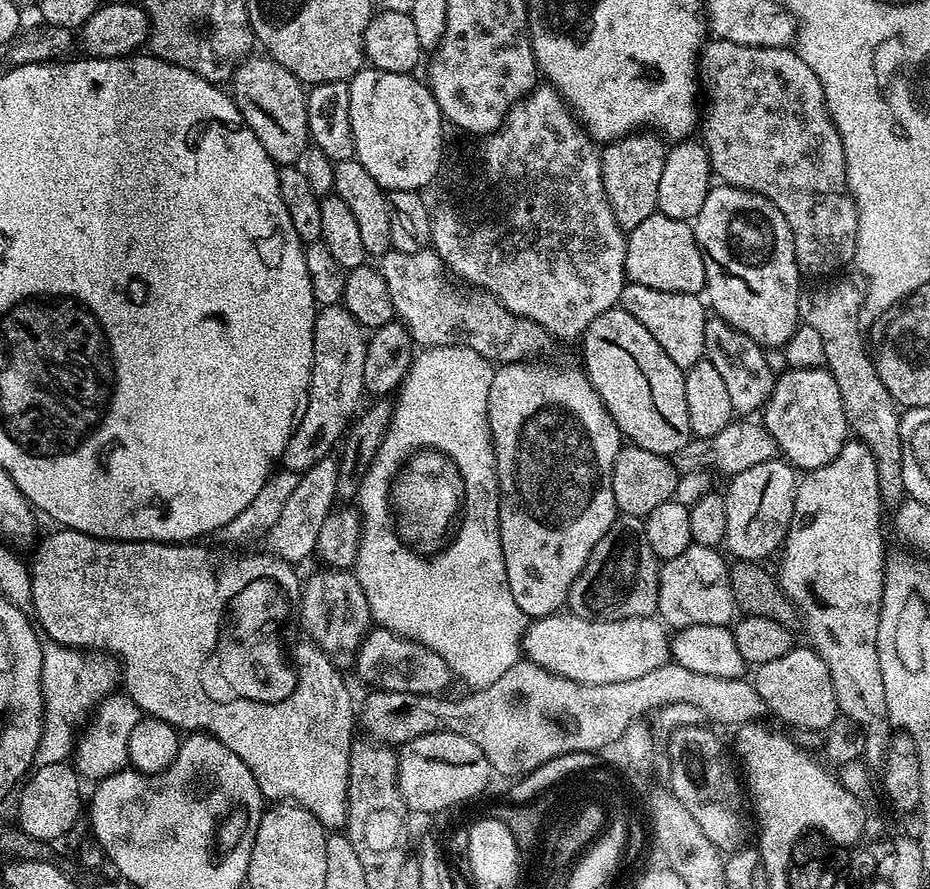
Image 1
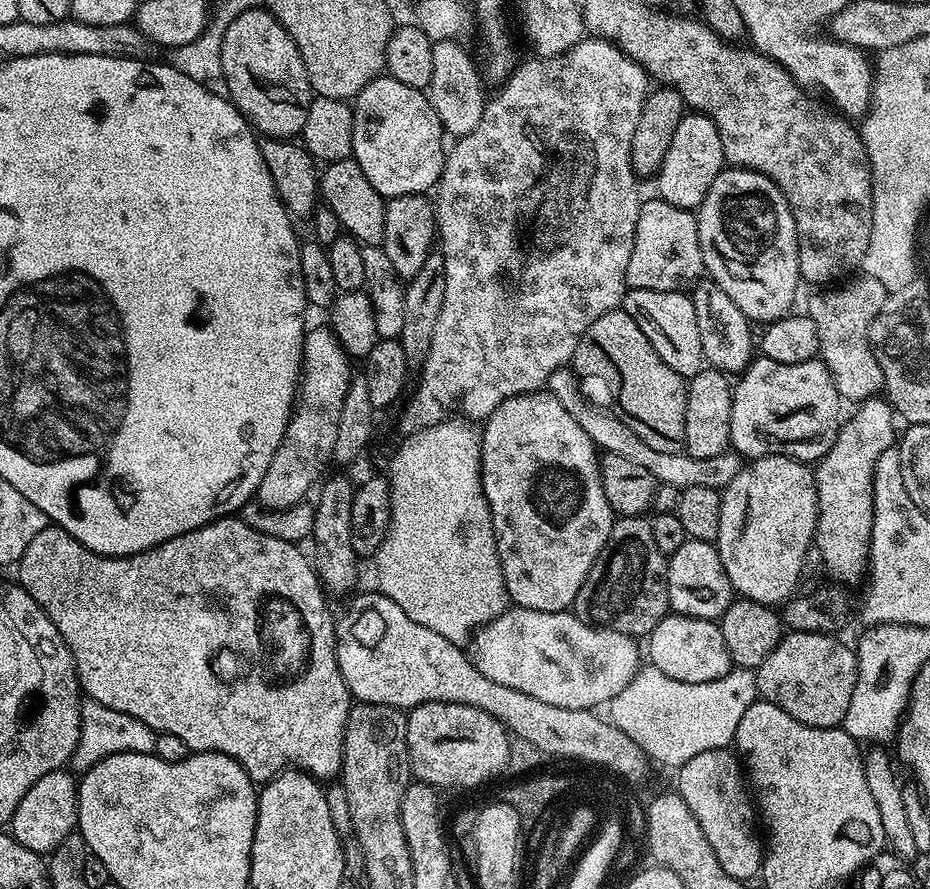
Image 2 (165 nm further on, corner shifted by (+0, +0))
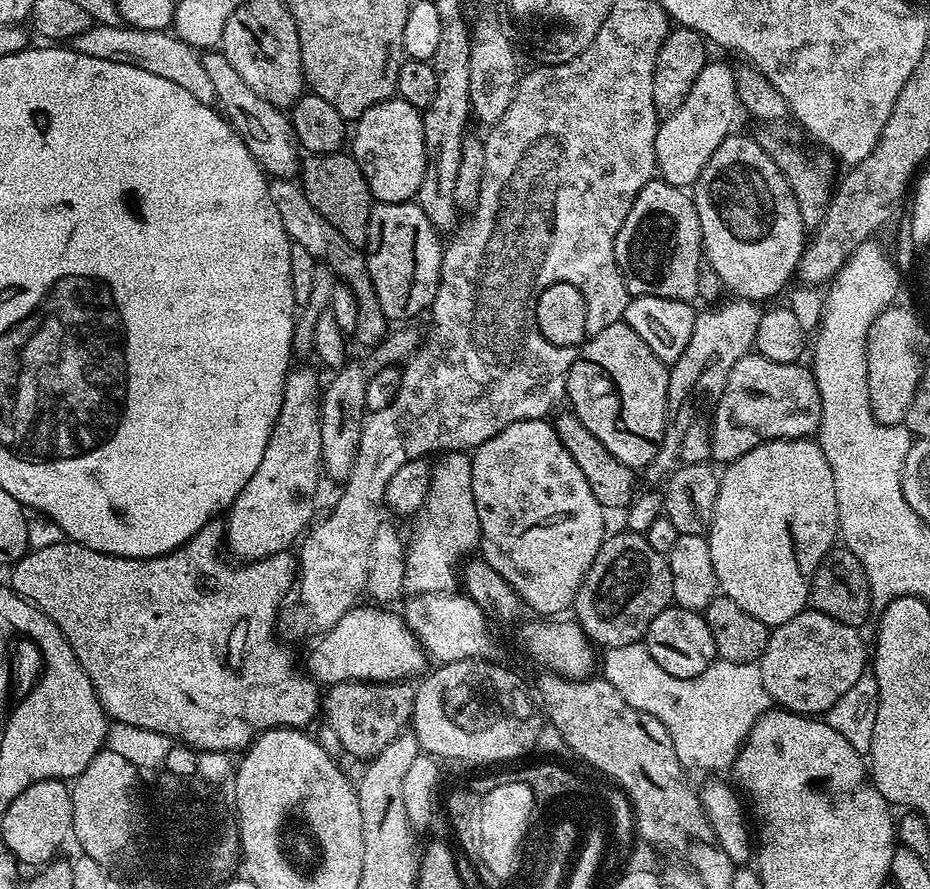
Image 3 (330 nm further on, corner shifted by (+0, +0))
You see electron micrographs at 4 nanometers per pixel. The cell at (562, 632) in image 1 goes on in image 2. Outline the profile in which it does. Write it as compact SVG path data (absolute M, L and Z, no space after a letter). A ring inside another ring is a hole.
M509 607L494 620L480 625L471 641L470 659L476 669L490 682L498 682L507 688L518 690L546 702L550 706L563 708L595 709L595 704L607 705L623 690L642 664L642 652L636 649L637 641L621 632L593 626L567 612L539 612L529 608Z

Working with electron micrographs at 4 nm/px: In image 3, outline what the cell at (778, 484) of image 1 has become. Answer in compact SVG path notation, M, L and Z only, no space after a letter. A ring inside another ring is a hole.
M812 438L769 440L759 444L754 450L750 450L742 458L735 460L733 464L727 465L720 476L720 487L714 518L712 519L712 528L706 537L710 546L710 562L714 562L714 574L716 575L719 591L734 602L738 602L738 606L742 606L742 610L746 610L746 614L754 614L754 618L758 618L763 624L775 626L790 622L790 618L794 618L798 613L809 607L808 592L812 588L814 574L820 563L829 559L830 553L838 540L838 529L840 527L838 498L834 486L834 474L830 470L830 462L826 462L826 454L820 449L819 443Z

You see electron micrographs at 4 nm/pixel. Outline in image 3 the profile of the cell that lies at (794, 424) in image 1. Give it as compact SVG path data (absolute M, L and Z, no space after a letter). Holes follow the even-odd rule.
M755 350L734 362L716 404L716 421L710 424L712 460L717 465L733 464L769 440L803 440L819 433L822 398L811 367L802 365L770 362Z

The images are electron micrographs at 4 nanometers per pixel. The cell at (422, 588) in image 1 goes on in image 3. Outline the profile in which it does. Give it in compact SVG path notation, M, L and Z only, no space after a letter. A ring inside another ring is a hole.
M460 450L449 451L440 458L430 472L428 500L419 517L420 525L406 544L404 586L412 594L451 593L455 584L457 587L462 561L477 551L480 542L480 523L472 489L472 461Z

